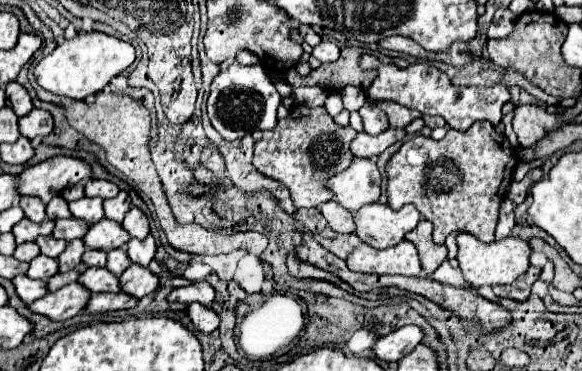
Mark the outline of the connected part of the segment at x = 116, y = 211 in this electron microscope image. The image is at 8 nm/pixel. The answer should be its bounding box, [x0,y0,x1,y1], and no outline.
[104,190,130,222]

